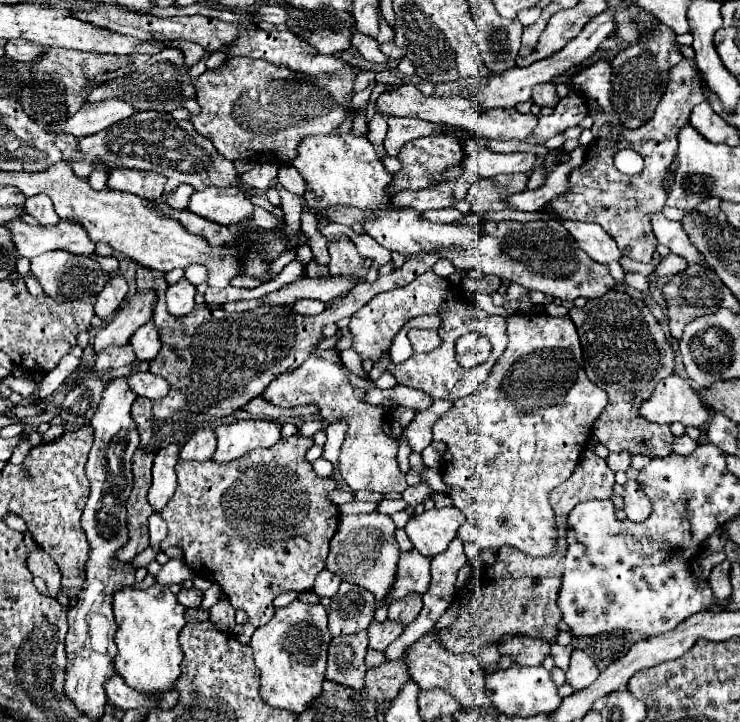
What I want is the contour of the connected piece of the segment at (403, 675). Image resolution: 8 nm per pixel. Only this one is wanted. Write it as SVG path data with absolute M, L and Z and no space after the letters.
M395 660L381 666L369 666L365 676L365 694L367 698L379 702L389 700L399 694L399 688L409 680L407 666L403 660Z

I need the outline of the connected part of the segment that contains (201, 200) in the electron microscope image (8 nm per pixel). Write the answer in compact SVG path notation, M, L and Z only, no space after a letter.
M205 188L191 196L187 210L229 226L247 220L253 214L253 204L239 188Z

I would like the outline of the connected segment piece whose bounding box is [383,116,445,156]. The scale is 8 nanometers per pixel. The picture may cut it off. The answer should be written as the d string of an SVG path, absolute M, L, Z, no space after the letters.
M389 116L387 124L389 124L389 132L387 132L387 138L385 138L383 146L385 146L385 150L391 156L397 156L399 148L405 142L409 142L409 140L415 140L415 138L427 136L427 134L441 134L441 132L445 132L445 130L433 126L431 122L415 120L415 118L395 118L395 116Z

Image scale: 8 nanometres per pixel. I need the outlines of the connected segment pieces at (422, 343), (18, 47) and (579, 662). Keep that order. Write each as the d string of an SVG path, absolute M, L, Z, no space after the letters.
M423 328L409 330L409 340L413 344L413 352L431 352L441 344L437 330L423 330Z
M9 40L5 44L5 52L9 58L13 60L21 60L21 62L33 62L37 60L39 56L43 56L47 48L45 46L39 46L39 44L31 44L27 40Z
M575 648L567 670L567 684L571 684L575 690L581 690L593 684L597 676L599 676L599 668L595 660L585 650Z

